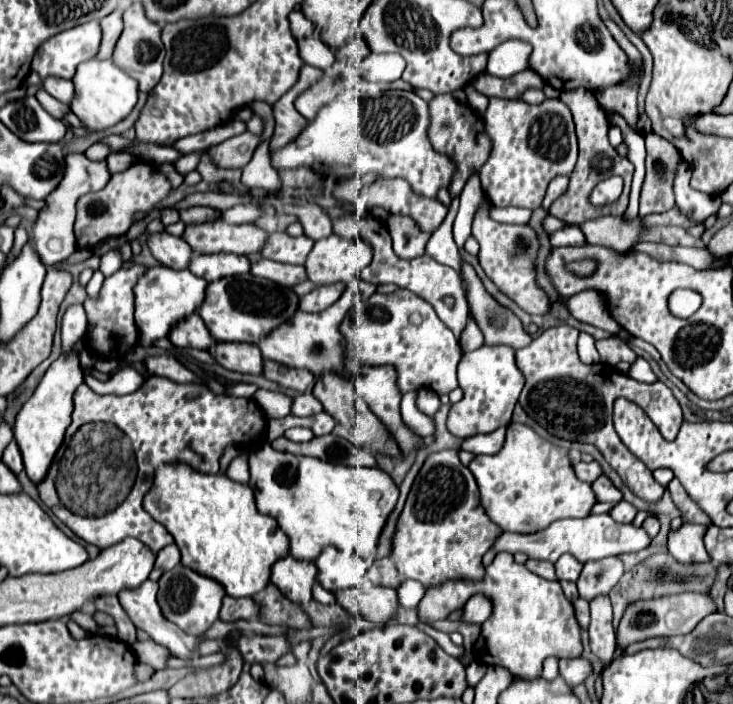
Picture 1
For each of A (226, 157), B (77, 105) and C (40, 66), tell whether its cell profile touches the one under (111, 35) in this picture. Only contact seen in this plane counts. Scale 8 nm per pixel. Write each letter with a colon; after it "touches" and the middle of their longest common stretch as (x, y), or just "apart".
A: apart
B: touches (102, 59)
C: touches (100, 37)

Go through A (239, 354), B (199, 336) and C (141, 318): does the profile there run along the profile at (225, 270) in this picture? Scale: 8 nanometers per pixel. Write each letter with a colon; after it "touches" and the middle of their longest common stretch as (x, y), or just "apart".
A: apart
B: apart
C: touches (197, 276)

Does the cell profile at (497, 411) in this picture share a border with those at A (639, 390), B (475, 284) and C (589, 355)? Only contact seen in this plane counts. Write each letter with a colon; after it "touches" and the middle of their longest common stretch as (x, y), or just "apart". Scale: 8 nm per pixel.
A: touches (520, 372)
B: touches (500, 344)
C: apart

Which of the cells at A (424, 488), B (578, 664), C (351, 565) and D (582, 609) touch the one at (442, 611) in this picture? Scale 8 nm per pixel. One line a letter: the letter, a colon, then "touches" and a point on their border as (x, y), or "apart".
A: touches (459, 579)
B: touches (570, 657)
C: apart
D: touches (575, 615)

